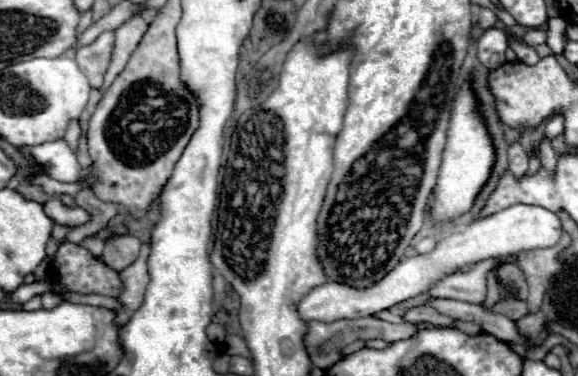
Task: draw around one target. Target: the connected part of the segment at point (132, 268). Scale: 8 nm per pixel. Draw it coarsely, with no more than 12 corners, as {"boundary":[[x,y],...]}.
{"boundary":[[149,245],[137,261],[119,273],[123,289],[117,297],[119,327],[143,303],[149,283]]}

